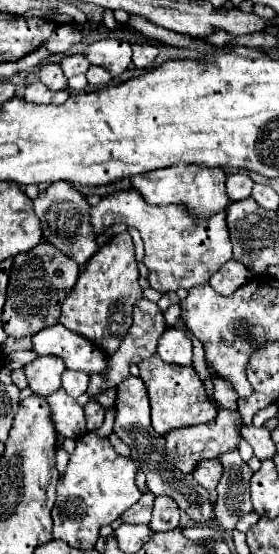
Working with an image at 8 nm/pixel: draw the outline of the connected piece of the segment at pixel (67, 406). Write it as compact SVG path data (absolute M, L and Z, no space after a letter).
M58 389L48 399L50 405L50 417L54 423L54 429L60 437L72 437L78 439L82 433L86 433L86 421L84 421L84 409L64 391Z

